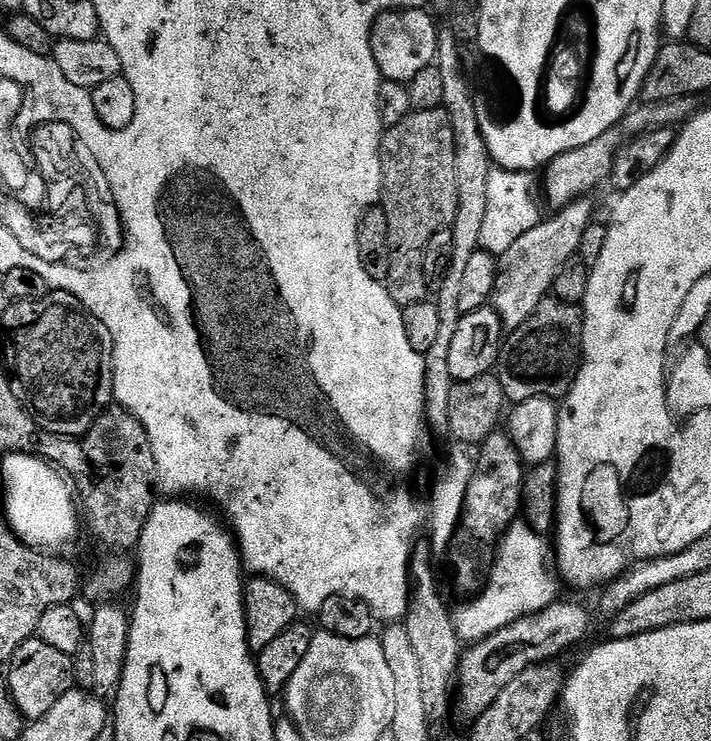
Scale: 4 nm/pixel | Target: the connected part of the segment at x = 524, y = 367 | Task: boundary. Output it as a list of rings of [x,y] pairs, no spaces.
[[[549,294],[545,300],[538,302],[538,310],[522,322],[522,326],[511,329],[507,333],[500,349],[500,357],[496,360],[494,375],[502,386],[505,397],[509,401],[521,404],[526,398],[550,398],[560,402],[574,386],[576,373],[580,370],[580,361],[584,355],[584,314],[577,305],[559,300]]]

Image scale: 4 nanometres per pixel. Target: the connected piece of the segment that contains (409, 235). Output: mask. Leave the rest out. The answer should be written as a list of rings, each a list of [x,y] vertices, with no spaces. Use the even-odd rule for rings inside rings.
[[[443,107],[434,110],[415,110],[398,126],[387,129],[380,141],[380,161],[384,179],[384,204],[388,204],[388,224],[392,224],[392,293],[398,306],[406,308],[422,303],[429,295],[424,281],[424,247],[434,234],[451,229],[458,214],[458,181],[454,178],[454,126]]]

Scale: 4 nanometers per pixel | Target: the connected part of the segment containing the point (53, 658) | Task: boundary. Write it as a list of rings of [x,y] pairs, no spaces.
[[[35,638],[22,642],[22,646],[14,650],[6,665],[8,689],[25,721],[41,720],[50,714],[54,702],[58,702],[62,694],[73,691],[76,662],[73,657],[62,654],[62,650],[54,650],[54,646],[46,646],[46,642]]]

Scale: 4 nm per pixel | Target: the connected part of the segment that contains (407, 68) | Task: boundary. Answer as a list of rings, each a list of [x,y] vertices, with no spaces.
[[[405,8],[384,12],[374,22],[370,34],[370,50],[383,79],[407,82],[414,78],[414,74],[435,65],[440,32],[431,14],[431,11],[424,8]]]

